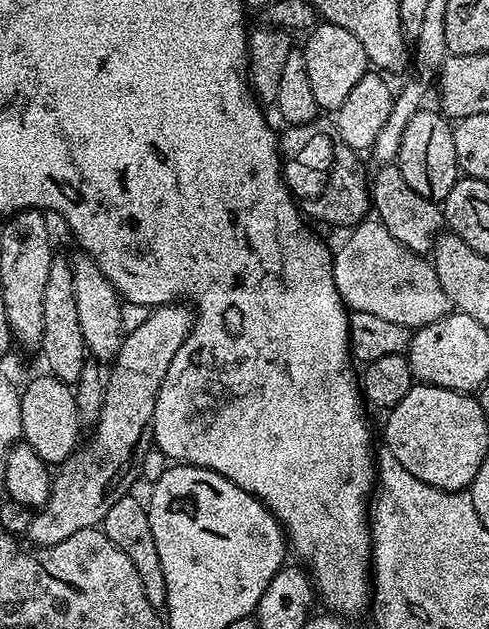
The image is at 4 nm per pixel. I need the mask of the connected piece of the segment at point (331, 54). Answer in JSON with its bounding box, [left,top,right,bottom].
[302,22,368,112]

